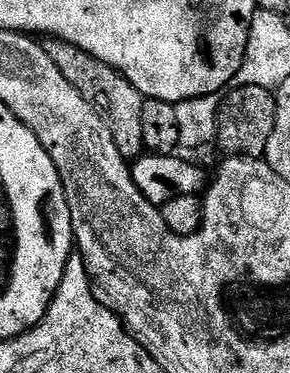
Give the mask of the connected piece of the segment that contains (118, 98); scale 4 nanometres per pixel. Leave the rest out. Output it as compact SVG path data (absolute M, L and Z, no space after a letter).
M47 38L44 43L48 57L52 57L56 69L64 73L64 81L96 109L96 113L104 121L108 133L112 133L112 141L116 141L116 149L128 161L136 161L146 151L144 145L144 121L142 120L142 104L144 97L138 92L126 78L116 69L104 65L96 57L84 53L76 45L66 43L63 39Z

